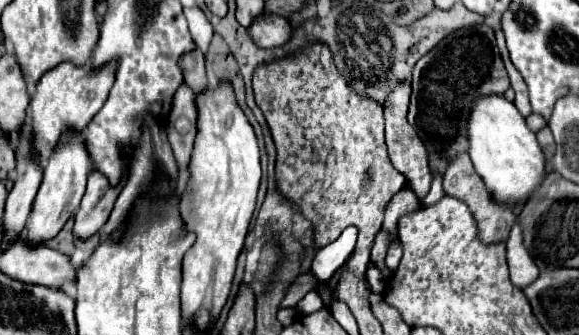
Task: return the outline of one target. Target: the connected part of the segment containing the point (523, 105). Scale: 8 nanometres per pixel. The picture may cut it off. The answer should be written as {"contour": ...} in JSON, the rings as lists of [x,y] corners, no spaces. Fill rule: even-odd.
{"contour":[[[497,29],[497,31],[495,31],[495,35],[497,35],[497,45],[499,45],[499,51],[501,51],[503,63],[505,63],[505,67],[507,67],[509,79],[511,79],[511,87],[515,89],[514,104],[517,105],[519,112],[524,117],[527,117],[532,113],[527,85],[525,81],[523,81],[521,73],[513,67],[513,63],[511,63],[511,59],[509,59],[509,53],[507,53],[507,47],[505,47],[505,37],[503,37],[503,31],[501,31],[501,29]]]}

